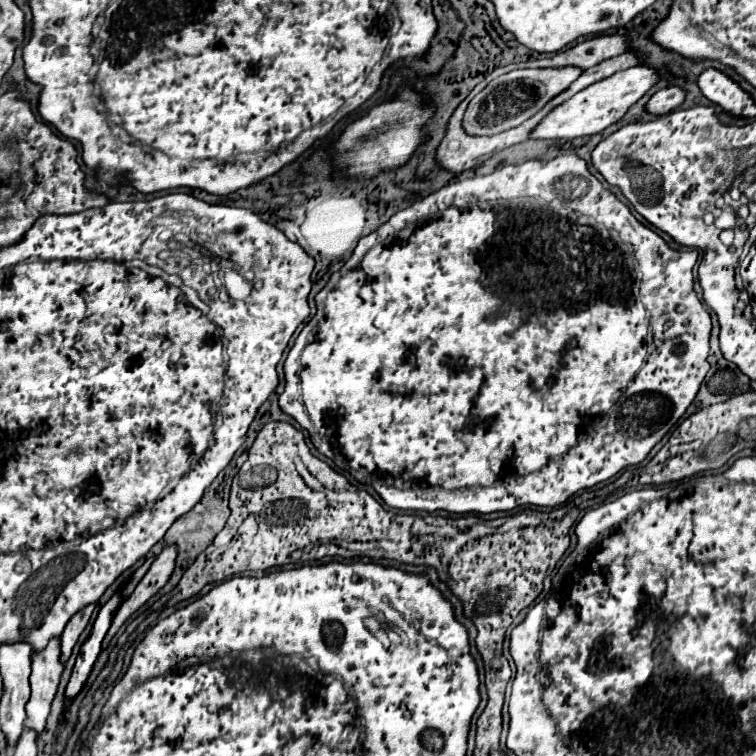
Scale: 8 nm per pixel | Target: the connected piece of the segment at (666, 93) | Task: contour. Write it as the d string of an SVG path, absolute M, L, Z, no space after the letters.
M672 85L672 87L666 87L666 89L660 89L658 93L652 95L652 99L648 101L646 109L654 115L664 115L668 111L674 111L678 109L686 99L686 91L680 89L678 85Z

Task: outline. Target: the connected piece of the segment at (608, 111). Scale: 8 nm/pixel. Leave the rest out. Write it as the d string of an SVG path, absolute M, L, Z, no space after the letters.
M636 65L626 71L618 71L612 77L606 77L598 83L592 83L584 91L576 93L572 99L558 105L544 121L532 131L532 139L574 139L584 135L596 135L606 127L620 121L626 111L660 81L660 73L650 65Z

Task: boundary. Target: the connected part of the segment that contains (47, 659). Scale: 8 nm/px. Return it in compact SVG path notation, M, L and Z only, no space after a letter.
M54 637L54 641L48 643L40 653L32 653L32 695L26 703L26 729L36 729L40 733L46 727L46 717L50 713L50 703L56 695L62 669L64 665L60 665L60 637Z

